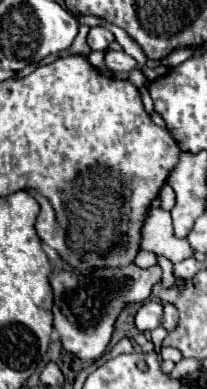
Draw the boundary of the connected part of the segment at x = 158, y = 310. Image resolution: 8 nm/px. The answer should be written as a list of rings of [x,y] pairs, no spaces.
[[[146,301],[136,313],[136,327],[140,333],[146,333],[158,325],[162,325],[162,303]]]

